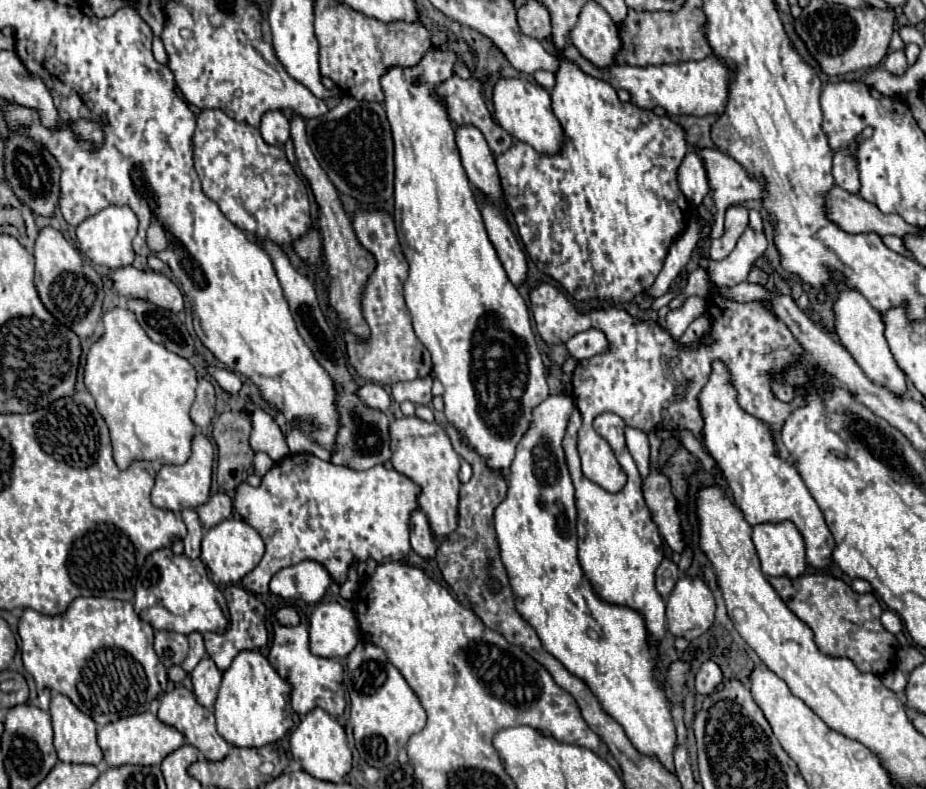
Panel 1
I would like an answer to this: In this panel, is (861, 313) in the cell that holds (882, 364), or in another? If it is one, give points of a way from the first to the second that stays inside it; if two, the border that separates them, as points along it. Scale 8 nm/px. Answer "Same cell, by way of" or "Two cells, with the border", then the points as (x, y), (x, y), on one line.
Same cell, by way of (869, 338)

